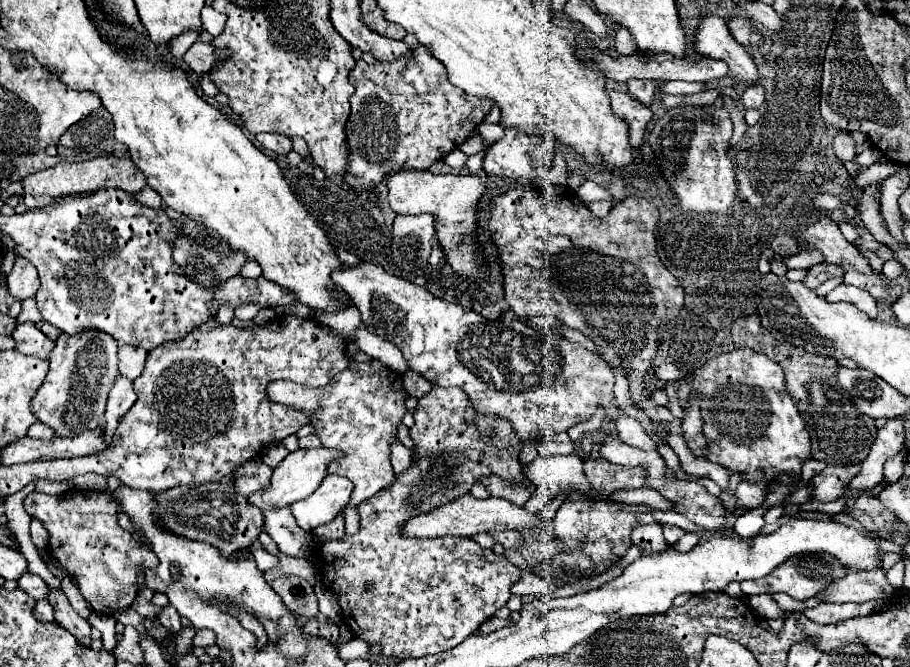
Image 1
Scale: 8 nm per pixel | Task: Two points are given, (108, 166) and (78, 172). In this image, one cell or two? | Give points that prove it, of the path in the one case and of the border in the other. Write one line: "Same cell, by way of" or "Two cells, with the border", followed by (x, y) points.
Same cell, by way of (93, 166)

